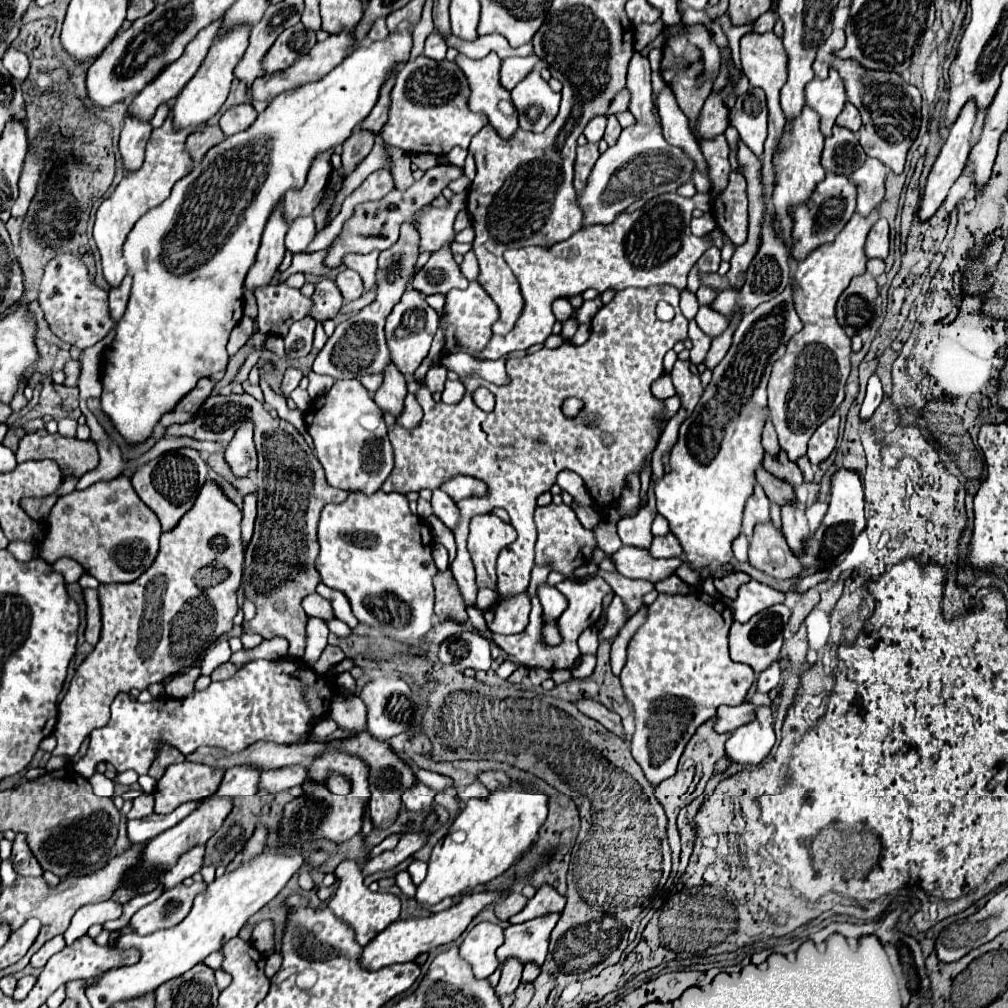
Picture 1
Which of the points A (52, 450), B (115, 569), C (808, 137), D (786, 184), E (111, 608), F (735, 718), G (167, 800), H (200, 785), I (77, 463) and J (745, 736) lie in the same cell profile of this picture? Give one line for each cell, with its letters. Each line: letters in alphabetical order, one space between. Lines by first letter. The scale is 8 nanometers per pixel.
A I
B
C D
E
F
G H
J

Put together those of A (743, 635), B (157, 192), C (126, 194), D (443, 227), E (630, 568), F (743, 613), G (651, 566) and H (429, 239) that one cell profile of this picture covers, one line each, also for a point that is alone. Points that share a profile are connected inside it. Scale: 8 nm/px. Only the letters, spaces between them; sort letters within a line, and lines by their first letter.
A
B C
D H
E G
F

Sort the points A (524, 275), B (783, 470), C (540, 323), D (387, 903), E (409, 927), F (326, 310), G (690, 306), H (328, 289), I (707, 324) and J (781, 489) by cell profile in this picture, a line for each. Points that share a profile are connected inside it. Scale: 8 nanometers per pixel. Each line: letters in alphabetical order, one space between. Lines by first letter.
A C
B
D
E
F H
G
I
J

